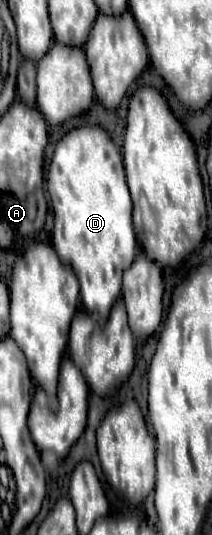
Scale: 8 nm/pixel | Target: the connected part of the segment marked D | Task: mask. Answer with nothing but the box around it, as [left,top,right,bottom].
[47,123,137,321]

